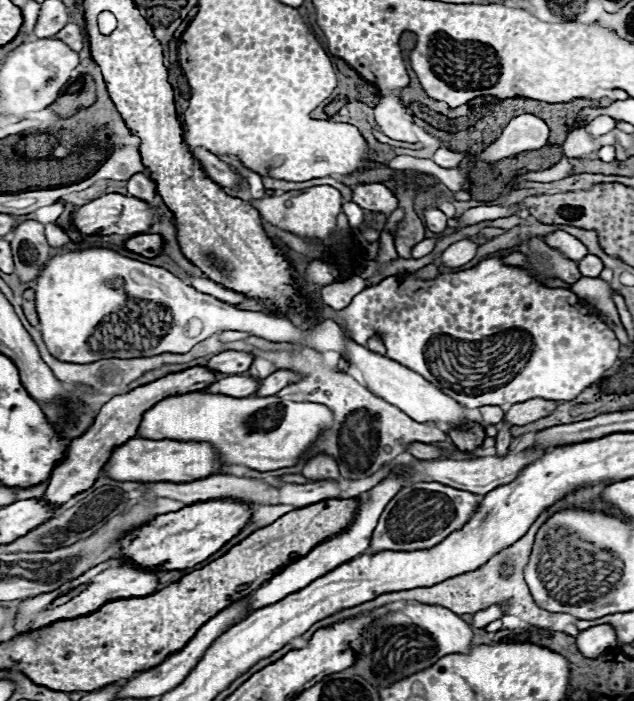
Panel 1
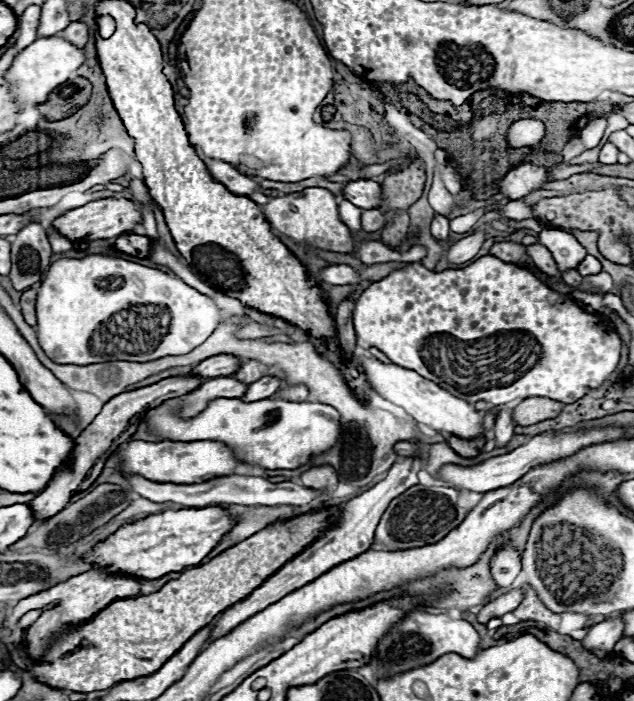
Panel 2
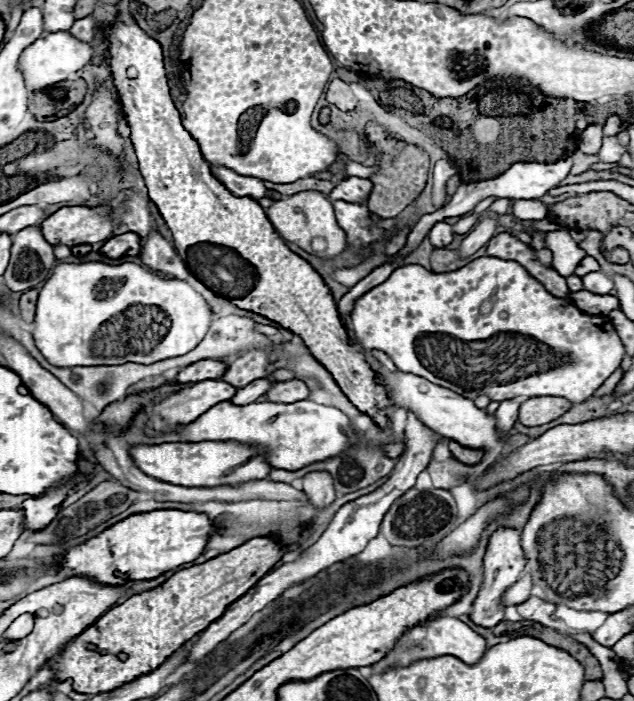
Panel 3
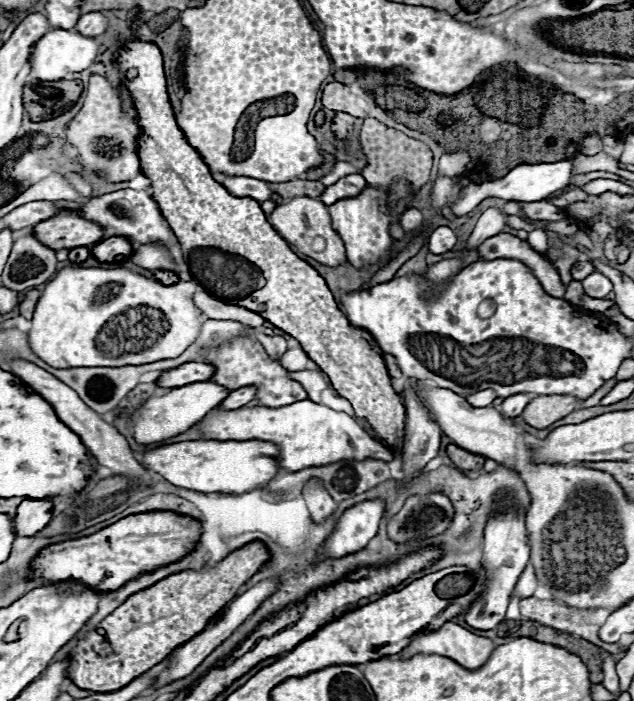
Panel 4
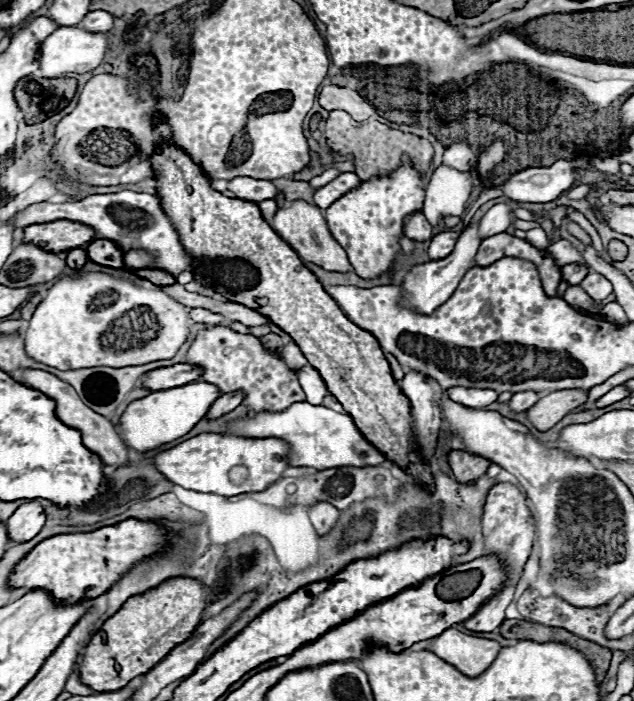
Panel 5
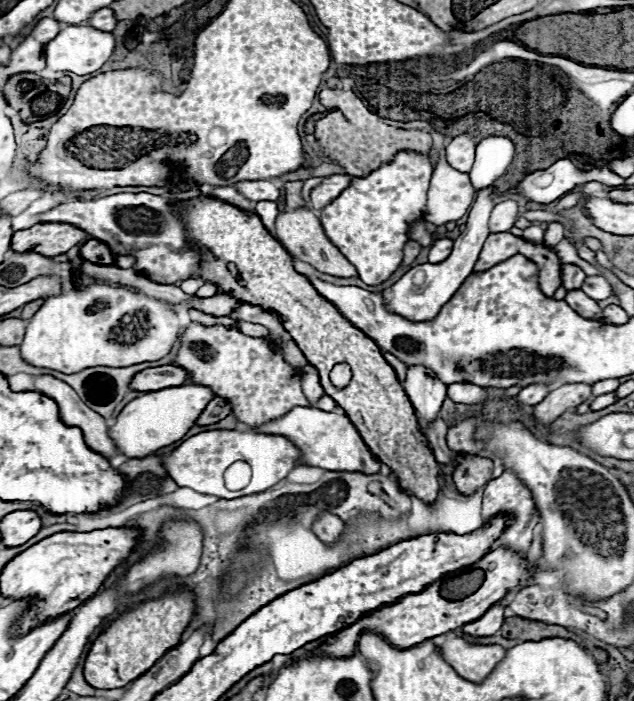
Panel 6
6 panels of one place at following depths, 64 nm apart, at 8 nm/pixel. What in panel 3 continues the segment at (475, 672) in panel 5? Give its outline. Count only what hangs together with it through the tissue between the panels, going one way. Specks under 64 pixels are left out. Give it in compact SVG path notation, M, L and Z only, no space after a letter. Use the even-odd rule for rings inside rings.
M436 618L436 620L430 620L430 622L424 622L422 626L414 626L410 628L396 644L396 648L392 652L388 652L380 662L376 662L374 666L364 666L360 668L360 672L368 678L372 672L376 670L384 670L388 666L408 666L412 664L414 660L424 660L424 658L436 658L436 656L456 656L460 658L464 664L476 664L484 654L486 654L488 646L486 646L486 640L476 634L470 626L466 626L464 622L456 620L456 618Z

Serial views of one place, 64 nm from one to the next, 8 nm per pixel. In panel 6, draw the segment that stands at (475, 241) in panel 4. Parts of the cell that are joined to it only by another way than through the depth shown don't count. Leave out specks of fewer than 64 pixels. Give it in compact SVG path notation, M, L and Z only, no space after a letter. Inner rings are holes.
M504 200L500 204L496 204L496 208L492 210L492 216L490 216L490 232L508 232L516 218L518 218L518 202L514 200Z

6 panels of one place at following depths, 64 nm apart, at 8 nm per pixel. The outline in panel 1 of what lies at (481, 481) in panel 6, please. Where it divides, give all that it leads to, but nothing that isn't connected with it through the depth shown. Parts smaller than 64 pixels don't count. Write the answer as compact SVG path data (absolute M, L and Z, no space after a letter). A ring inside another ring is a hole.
M470 424L468 430L458 430L458 428L450 428L448 432L452 444L460 450L460 452L472 452L478 446L482 446L486 434L484 428L480 428L478 424Z

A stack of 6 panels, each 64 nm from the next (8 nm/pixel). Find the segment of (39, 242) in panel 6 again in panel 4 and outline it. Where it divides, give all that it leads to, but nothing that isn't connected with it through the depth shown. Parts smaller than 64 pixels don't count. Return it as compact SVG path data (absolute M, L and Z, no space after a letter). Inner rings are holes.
M62 212L50 220L44 220L32 228L32 234L48 248L78 248L90 246L102 240L104 230L90 220L80 218L78 214Z

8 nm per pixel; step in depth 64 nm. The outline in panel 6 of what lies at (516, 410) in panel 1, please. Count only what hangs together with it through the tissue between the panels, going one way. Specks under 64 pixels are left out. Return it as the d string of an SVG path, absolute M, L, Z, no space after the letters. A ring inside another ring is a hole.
M564 384L552 390L540 404L534 406L534 420L548 426L562 412L580 406L590 398L590 384Z

